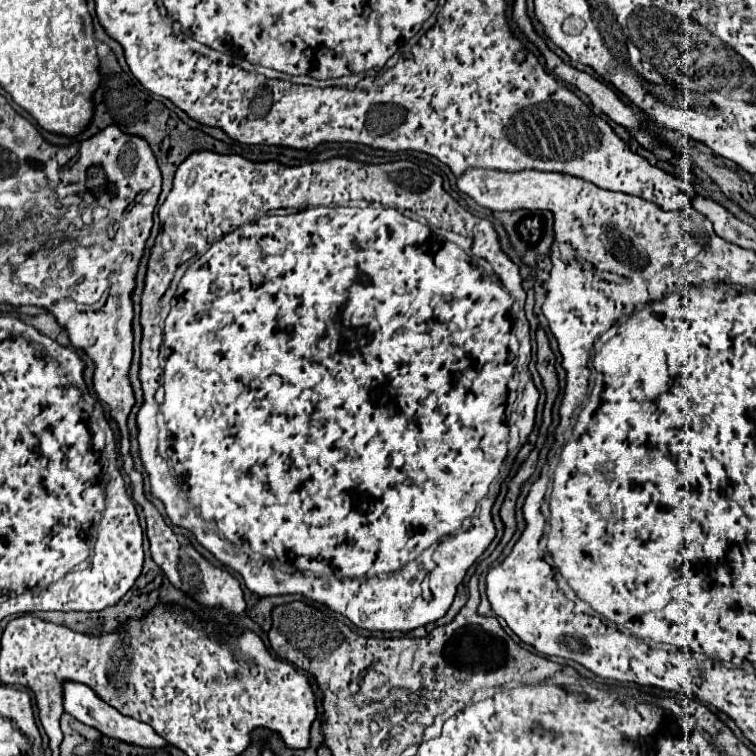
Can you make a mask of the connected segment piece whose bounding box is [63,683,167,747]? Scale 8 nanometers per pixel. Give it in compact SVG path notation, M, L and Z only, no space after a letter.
M63 683L63 709L69 715L73 715L75 719L79 719L81 723L103 731L103 735L109 735L109 737L115 737L115 739L121 739L121 741L127 741L127 743L143 745L143 747L165 747L167 745L165 739L159 737L147 723L119 713L115 707L107 705L103 699L99 699L93 693L93 689L89 689L83 683Z

